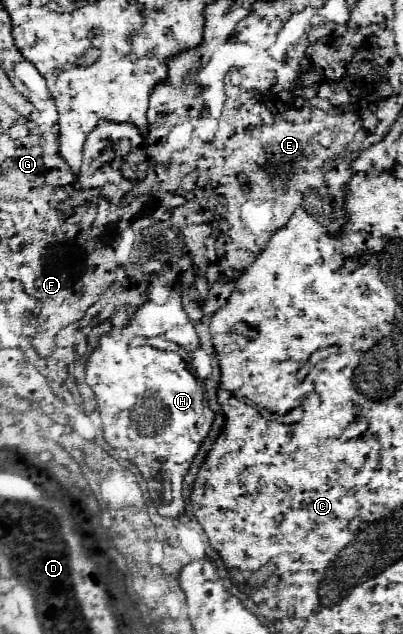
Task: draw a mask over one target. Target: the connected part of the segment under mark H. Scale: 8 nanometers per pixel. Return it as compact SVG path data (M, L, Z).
M174 283L170 297L164 305L156 305L154 301L146 301L144 305L138 307L138 311L134 313L132 321L120 329L118 339L114 339L112 335L102 335L98 339L96 349L88 355L86 361L86 383L92 387L96 401L98 401L98 411L104 423L104 439L110 447L114 449L128 449L132 451L132 461L136 459L136 455L148 455L152 459L160 461L160 469L158 471L168 471L170 475L170 489L166 489L166 497L156 497L156 505L158 505L158 513L164 517L178 517L184 511L184 499L182 499L182 481L184 475L188 473L194 455L198 453L202 441L206 439L206 435L210 433L212 421L214 421L214 411L208 405L206 399L206 391L204 391L204 383L200 377L196 377L194 373L188 373L190 363L172 351L162 351L162 349L152 349L148 345L134 345L136 337L164 337L174 341L176 345L180 345L184 351L194 351L200 345L200 339L196 335L194 325L190 323L184 305L180 301L180 285Z

